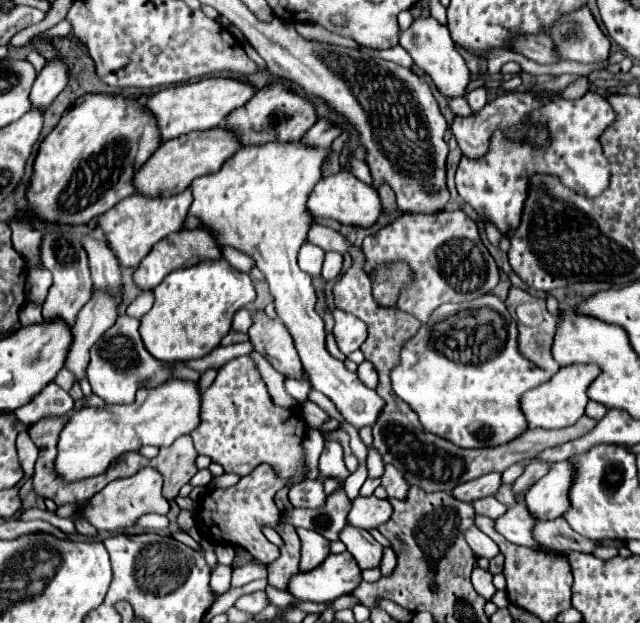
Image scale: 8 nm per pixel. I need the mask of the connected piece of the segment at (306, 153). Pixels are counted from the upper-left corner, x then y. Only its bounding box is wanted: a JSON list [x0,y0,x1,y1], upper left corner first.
[184,140,384,428]

